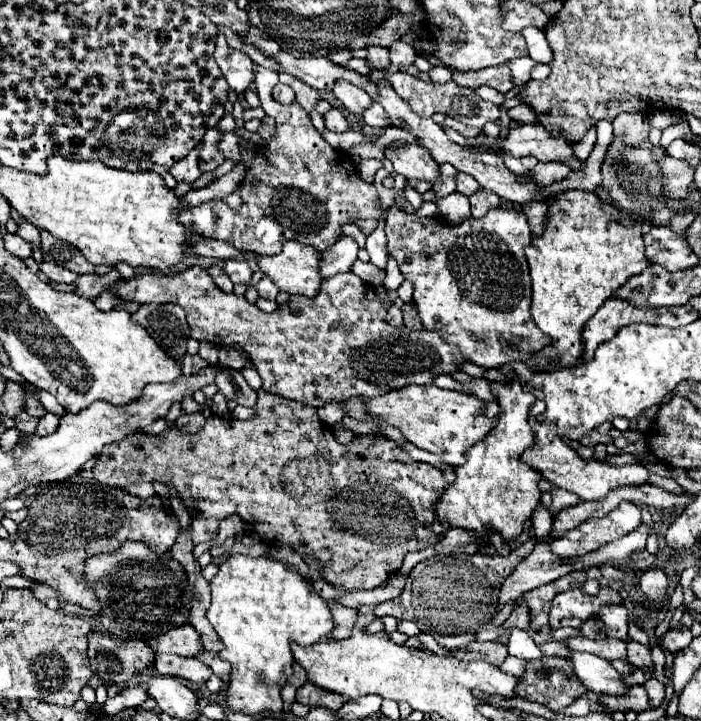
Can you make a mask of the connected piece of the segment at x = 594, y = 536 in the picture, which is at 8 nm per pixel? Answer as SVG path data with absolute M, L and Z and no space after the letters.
M621 502L613 512L603 518L585 520L581 526L565 532L551 542L551 552L559 558L581 556L597 550L605 542L613 542L641 524L641 512L631 502Z

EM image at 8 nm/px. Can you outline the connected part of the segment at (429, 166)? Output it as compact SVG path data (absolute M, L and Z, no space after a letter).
M391 144L385 150L385 158L393 162L395 174L405 176L407 180L423 180L431 186L441 180L439 164L433 160L429 150L419 144Z

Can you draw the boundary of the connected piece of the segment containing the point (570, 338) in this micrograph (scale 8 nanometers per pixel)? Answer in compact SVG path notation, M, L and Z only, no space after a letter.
M567 190L555 196L545 216L543 234L533 236L525 248L533 282L531 316L537 328L551 336L551 344L541 350L543 358L559 368L577 364L583 354L581 332L585 322L627 278L649 266L641 228L641 224L627 222L595 192Z

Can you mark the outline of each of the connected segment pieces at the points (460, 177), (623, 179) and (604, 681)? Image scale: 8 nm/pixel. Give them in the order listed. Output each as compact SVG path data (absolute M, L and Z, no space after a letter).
M459 172L459 174L457 174L457 190L459 190L461 194L465 194L465 196L471 196L471 194L479 192L481 186L477 184L477 180L475 180L473 176Z
M613 138L605 152L605 160L601 164L603 182L601 188L611 196L613 202L621 206L621 210L629 214L637 214L645 218L651 226L669 226L673 220L673 212L679 212L673 202L673 210L667 208L669 196L665 196L663 190L663 178L655 168L659 168L659 162L667 156L667 152L661 146L653 146L651 140L643 140L641 146L629 146L623 138Z
M575 650L569 652L567 660L573 666L573 674L587 690L613 696L627 694L627 688L623 688L621 674L615 668L611 668L607 660L589 652L575 652Z

